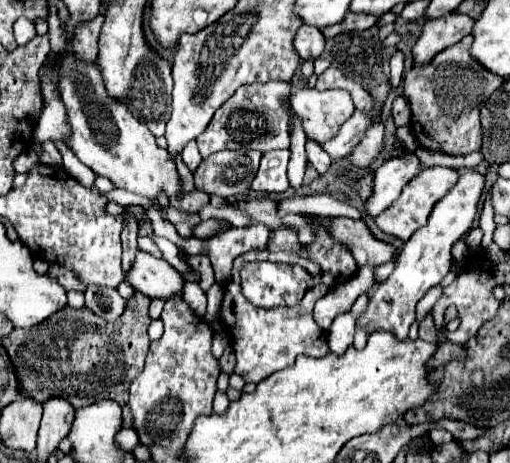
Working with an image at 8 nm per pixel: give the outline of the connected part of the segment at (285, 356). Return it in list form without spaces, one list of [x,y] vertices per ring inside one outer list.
[[[235,265],[231,275],[233,279],[225,285],[223,301],[219,307],[219,317],[221,321],[233,329],[233,340],[231,345],[237,365],[234,373],[241,375],[245,383],[259,383],[265,377],[273,375],[275,371],[281,371],[289,365],[295,363],[297,355],[309,355],[309,357],[325,357],[329,353],[325,333],[317,329],[317,323],[313,321],[313,305],[319,297],[323,297],[329,291],[327,285],[319,283],[315,285],[297,305],[293,307],[273,307],[273,309],[263,309],[263,307],[253,307],[245,297],[241,297],[239,289],[239,267]]]

